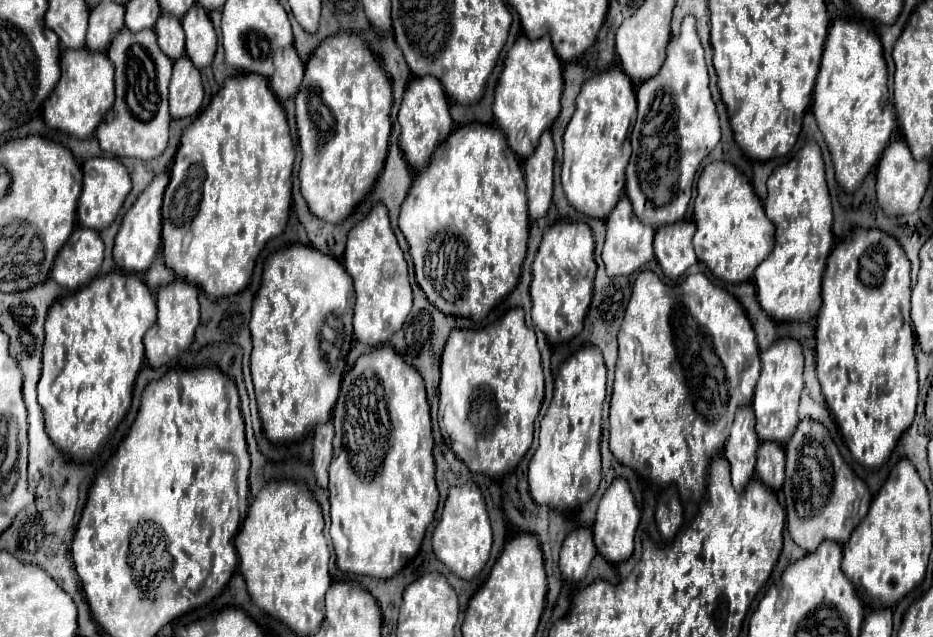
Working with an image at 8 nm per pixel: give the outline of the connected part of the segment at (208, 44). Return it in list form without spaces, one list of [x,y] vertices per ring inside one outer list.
[[[194,4],[182,18],[182,28],[186,32],[186,56],[196,62],[196,68],[208,66],[216,52],[216,32],[206,10]]]

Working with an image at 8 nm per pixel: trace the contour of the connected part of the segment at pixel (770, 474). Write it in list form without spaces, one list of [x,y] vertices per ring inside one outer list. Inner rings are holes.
[[[762,442],[758,450],[758,462],[756,462],[756,472],[760,480],[772,488],[780,490],[784,482],[784,448],[776,442]]]

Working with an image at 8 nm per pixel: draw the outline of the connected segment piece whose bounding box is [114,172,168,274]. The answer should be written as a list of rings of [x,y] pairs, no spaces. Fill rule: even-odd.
[[[168,172],[158,174],[152,184],[138,196],[138,200],[132,204],[132,208],[126,212],[124,222],[116,234],[116,244],[114,244],[114,260],[116,266],[124,272],[130,274],[146,274],[150,264],[154,262],[156,254],[160,252],[160,232],[162,232],[162,196],[168,186]]]

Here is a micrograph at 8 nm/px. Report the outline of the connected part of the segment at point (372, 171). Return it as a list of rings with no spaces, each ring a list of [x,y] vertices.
[[[338,32],[322,40],[310,56],[304,72],[304,82],[296,94],[296,124],[300,138],[300,190],[314,216],[340,224],[354,206],[372,190],[384,168],[390,138],[390,106],[392,86],[388,74],[380,68],[366,42],[354,32]]]

